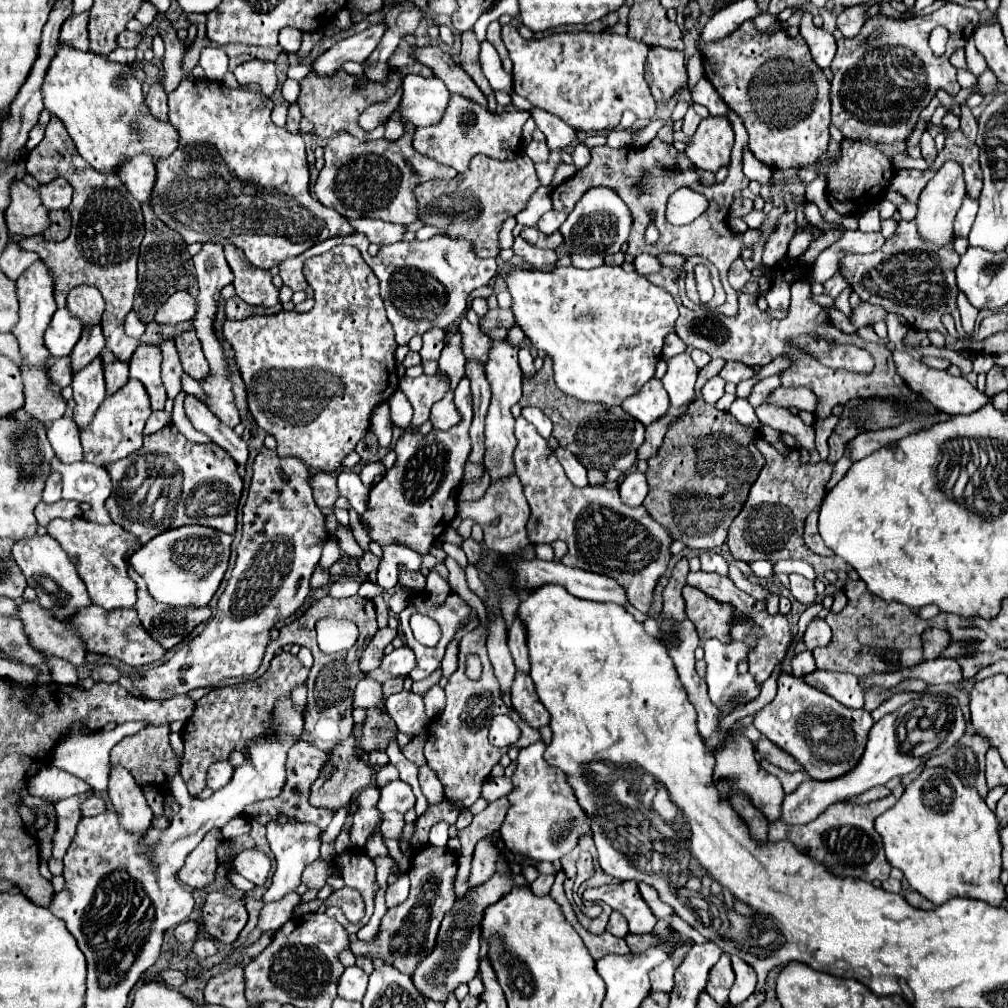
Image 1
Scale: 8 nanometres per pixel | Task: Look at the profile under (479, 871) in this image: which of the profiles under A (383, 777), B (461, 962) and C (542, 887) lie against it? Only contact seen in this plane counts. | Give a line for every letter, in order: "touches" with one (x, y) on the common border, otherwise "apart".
A: apart
B: touches (482, 885)
C: apart

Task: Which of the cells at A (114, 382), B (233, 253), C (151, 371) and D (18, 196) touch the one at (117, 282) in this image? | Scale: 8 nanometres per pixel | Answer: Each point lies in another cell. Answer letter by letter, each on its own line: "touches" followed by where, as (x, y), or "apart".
A: touches (116, 355)
B: apart
C: touches (133, 351)
D: touches (29, 236)

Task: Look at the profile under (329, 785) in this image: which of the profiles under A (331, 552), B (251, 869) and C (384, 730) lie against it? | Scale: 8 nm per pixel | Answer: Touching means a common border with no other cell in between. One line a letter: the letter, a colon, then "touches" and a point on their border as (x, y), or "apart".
A: apart
B: apart
C: touches (357, 745)

